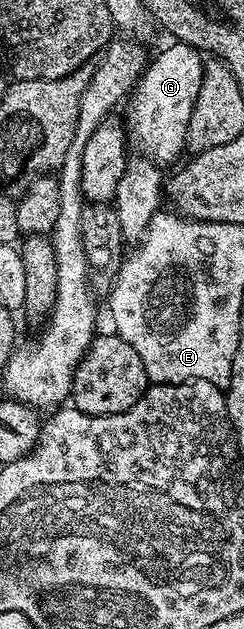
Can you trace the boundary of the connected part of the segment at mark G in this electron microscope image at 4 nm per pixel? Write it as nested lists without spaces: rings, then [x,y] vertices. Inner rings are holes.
[[[172,41],[152,62],[146,65],[130,95],[131,111],[125,114],[125,125],[130,137],[139,141],[138,153],[156,164],[175,162],[187,145],[187,125],[193,116],[193,104],[197,92],[201,92],[201,80],[205,58],[200,51],[184,42]]]

